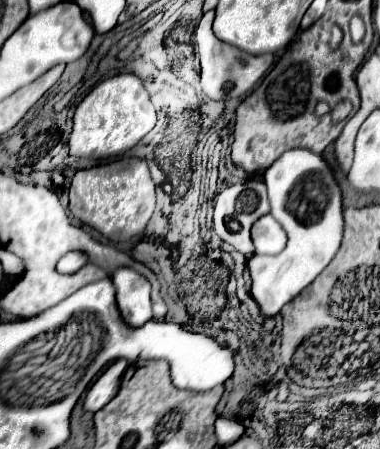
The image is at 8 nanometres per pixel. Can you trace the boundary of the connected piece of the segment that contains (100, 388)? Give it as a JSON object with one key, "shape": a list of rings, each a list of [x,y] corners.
{"shape":[[[117,359],[113,361],[103,373],[101,377],[91,385],[91,389],[87,391],[85,395],[85,401],[83,401],[83,409],[89,411],[89,413],[97,413],[99,409],[103,409],[119,391],[119,385],[121,385],[121,377],[123,377],[123,371],[129,367],[129,361],[127,359]]]}

